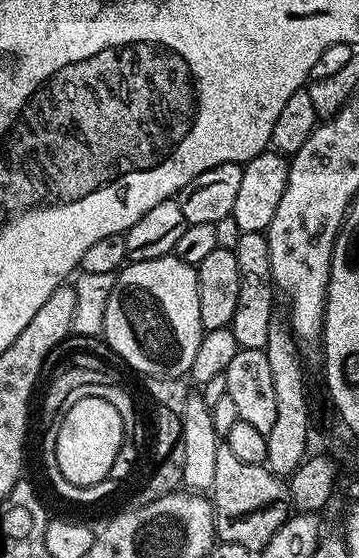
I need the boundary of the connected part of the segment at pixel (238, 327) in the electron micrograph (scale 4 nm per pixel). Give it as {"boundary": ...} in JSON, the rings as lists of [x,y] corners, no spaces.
{"boundary":[[[241,233],[235,252],[240,283],[238,284],[238,305],[234,308],[230,329],[234,332],[234,340],[241,350],[263,350],[270,336],[270,320],[274,317],[272,305],[278,302],[278,294],[272,284],[267,233]]]}

